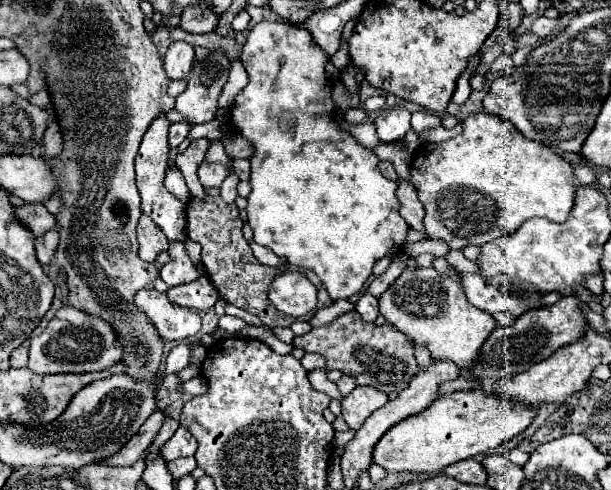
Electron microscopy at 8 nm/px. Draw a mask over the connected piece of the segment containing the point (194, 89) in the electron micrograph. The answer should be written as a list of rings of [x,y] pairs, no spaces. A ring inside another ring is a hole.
[[[212,52],[210,58],[196,62],[188,88],[176,98],[174,110],[180,112],[188,124],[204,124],[216,118],[218,96],[226,84],[230,60],[222,52]]]

